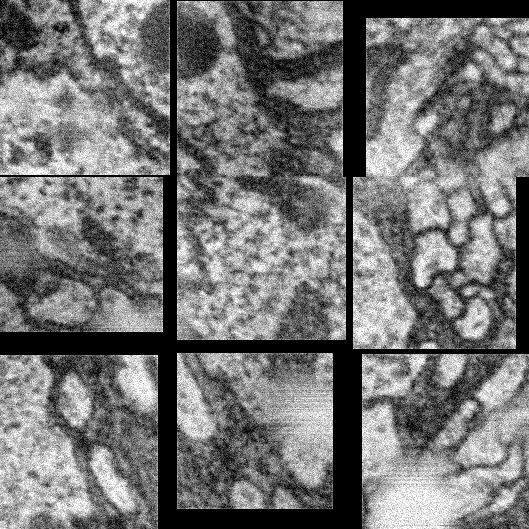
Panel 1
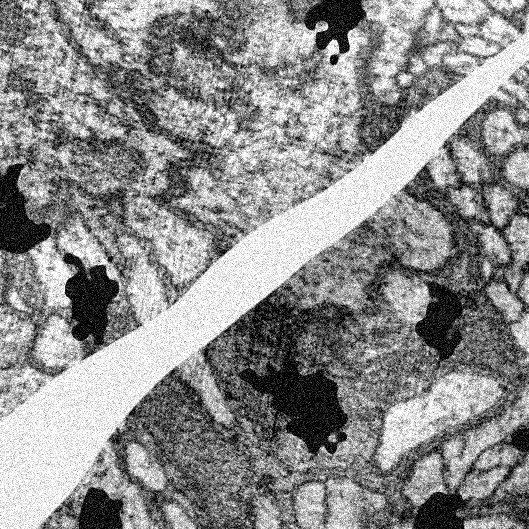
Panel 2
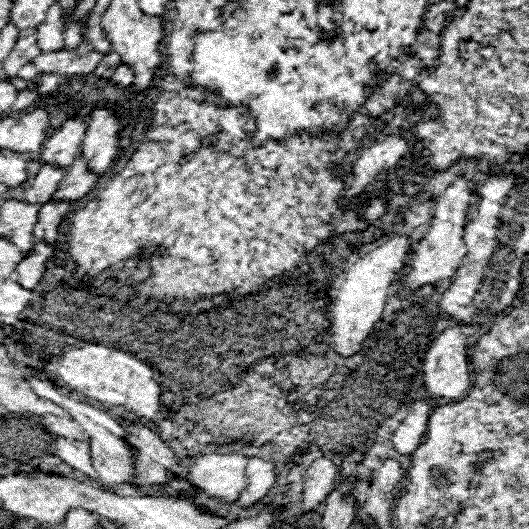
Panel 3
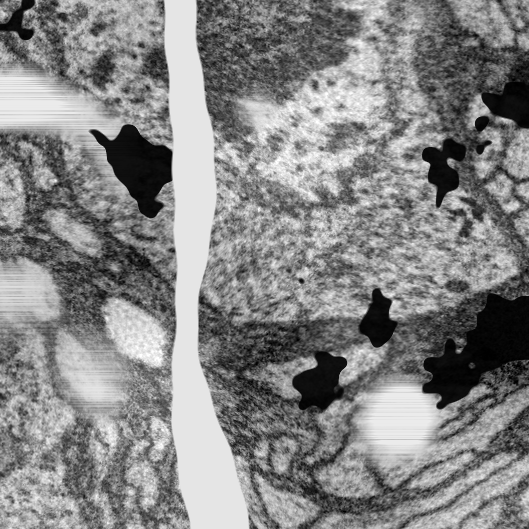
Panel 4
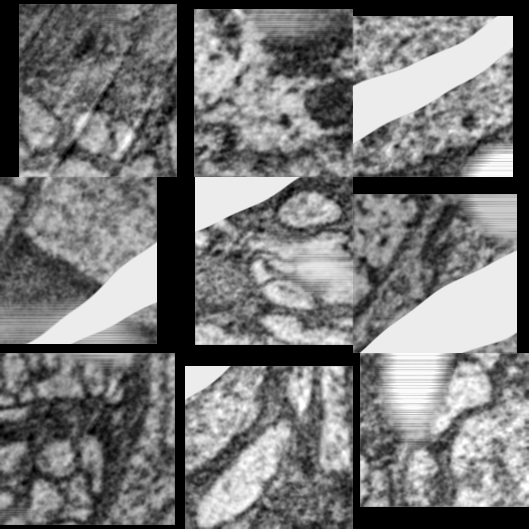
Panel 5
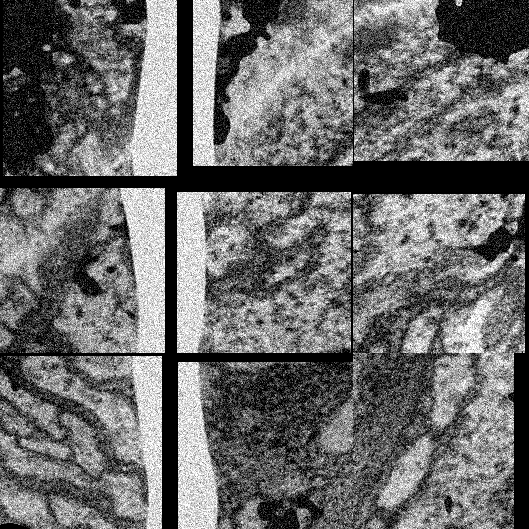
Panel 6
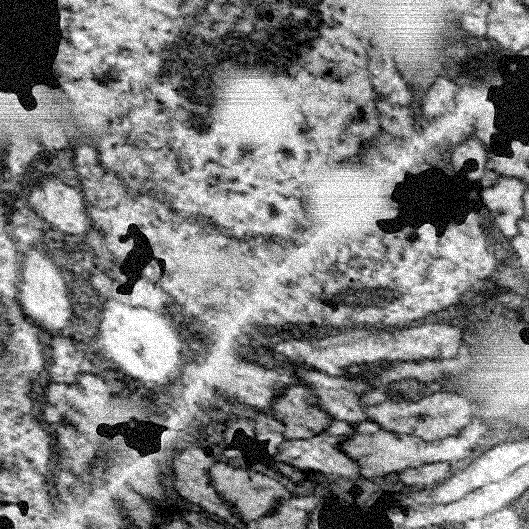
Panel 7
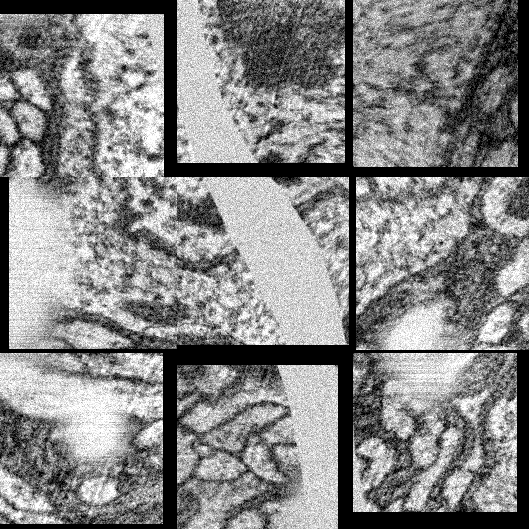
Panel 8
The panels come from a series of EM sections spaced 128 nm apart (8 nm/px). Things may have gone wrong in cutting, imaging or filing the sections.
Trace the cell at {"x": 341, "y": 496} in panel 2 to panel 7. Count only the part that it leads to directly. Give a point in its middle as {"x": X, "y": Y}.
{"x": 268, "y": 432}

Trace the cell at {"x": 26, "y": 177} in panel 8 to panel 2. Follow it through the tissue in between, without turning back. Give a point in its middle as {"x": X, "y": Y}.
{"x": 510, "y": 305}

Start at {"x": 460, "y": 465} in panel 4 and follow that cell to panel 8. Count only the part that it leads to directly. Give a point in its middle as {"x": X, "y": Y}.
{"x": 100, "y": 490}

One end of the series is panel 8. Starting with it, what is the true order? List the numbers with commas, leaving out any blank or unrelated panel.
8, 7, 4, 5, 3, 2, 6, 1

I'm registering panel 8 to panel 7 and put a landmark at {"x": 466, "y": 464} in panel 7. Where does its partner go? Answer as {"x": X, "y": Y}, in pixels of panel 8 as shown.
{"x": 45, "y": 491}

